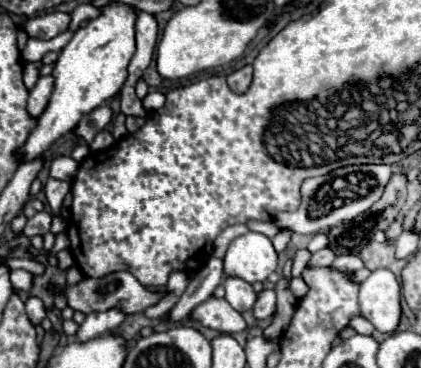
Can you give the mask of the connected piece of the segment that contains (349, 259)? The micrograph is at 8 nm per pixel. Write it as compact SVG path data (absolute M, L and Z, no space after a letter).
M346 253L346 255L340 255L334 263L332 263L334 269L340 269L340 271L358 271L364 267L364 261L360 259L360 255L354 255L354 253Z

